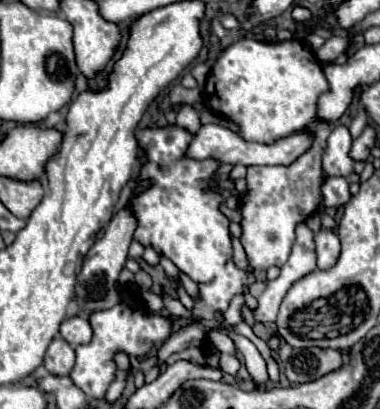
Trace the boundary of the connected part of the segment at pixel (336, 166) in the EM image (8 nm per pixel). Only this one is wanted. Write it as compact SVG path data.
M336 125L328 137L328 143L322 155L324 179L348 177L354 173L354 161L350 159L350 147L352 147L352 135L348 127Z

